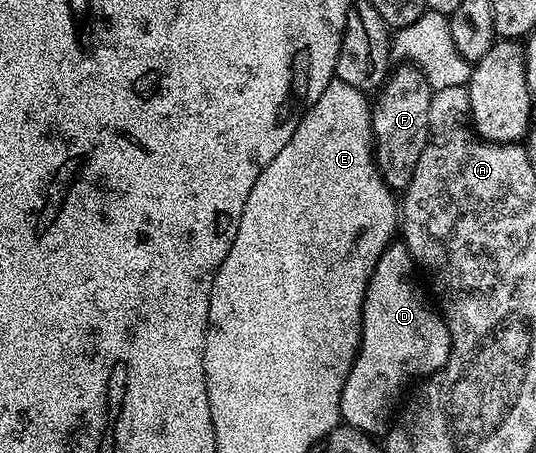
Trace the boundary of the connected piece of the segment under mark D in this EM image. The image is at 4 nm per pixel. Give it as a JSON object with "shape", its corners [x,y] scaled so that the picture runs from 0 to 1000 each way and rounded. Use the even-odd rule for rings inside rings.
{"shape":[[[737,530],[716,547],[687,618],[687,636],[675,673],[675,748],[668,762],[668,781],[660,788],[660,801],[649,821],[649,839],[642,839],[642,865],[634,874],[634,909],[644,938],[662,940],[666,949],[675,949],[692,962],[711,960],[729,938],[731,916],[746,881],[759,868],[757,850],[771,834],[793,837],[812,826],[821,812],[828,812],[828,804],[836,804],[840,726],[832,720],[830,702],[806,673],[791,631],[791,642],[787,642],[778,611],[782,614],[776,603],[776,581],[761,556],[756,534]]]}

